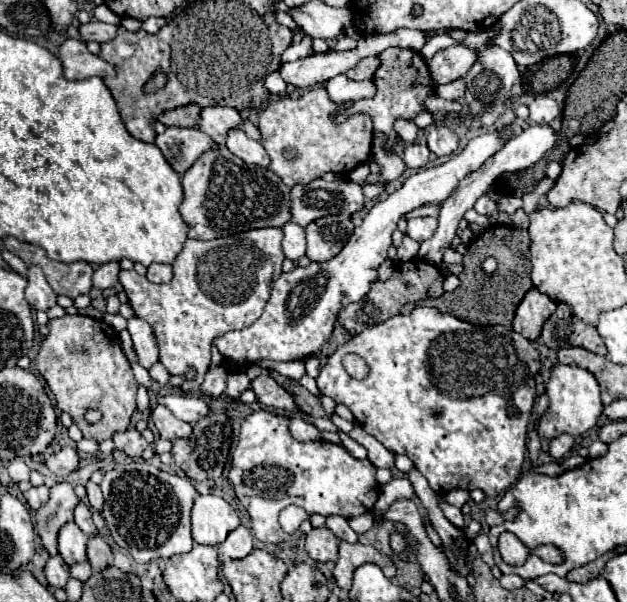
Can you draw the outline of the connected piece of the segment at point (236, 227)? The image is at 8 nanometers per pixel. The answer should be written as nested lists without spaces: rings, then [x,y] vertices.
[[[208,106],[202,108],[198,118],[198,128],[208,134],[218,148],[202,154],[182,176],[184,202],[180,214],[190,222],[188,238],[214,240],[220,236],[232,236],[266,226],[284,226],[290,222],[290,186],[282,182],[268,168],[250,168],[246,164],[234,164],[234,154],[226,154],[226,134],[230,128],[240,126],[242,116],[238,110],[228,106]]]

